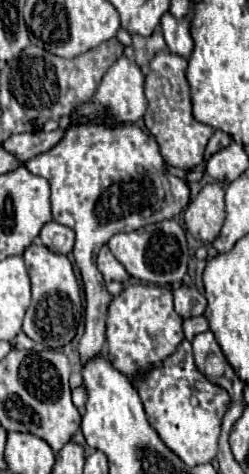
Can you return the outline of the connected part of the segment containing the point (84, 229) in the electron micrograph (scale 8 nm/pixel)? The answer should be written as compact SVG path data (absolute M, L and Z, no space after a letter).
M112 120L76 122L66 130L64 138L54 148L50 148L40 156L30 158L26 162L26 168L32 174L38 174L50 182L52 218L76 232L76 244L72 254L84 282L85 330L80 340L80 358L84 362L88 360L88 356L96 356L96 352L102 352L104 348L104 342L106 342L104 316L106 316L108 300L112 300L112 294L108 294L104 280L96 268L98 250L118 232L132 232L180 214L190 202L190 186L184 178L176 178L166 172L166 162L160 154L156 140L150 134L144 134L134 122L124 122L124 124L114 124Z

